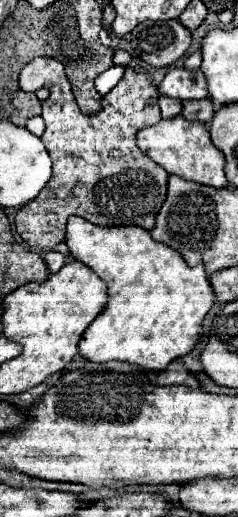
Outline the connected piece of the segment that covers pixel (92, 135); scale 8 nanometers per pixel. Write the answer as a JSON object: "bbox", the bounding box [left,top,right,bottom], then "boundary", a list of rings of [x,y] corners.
{"bbox":[16,58,168,250],"boundary":[[[34,58],[22,72],[20,72],[20,88],[24,92],[38,92],[40,88],[48,88],[50,96],[42,102],[42,118],[46,122],[46,130],[42,134],[42,142],[52,158],[52,178],[44,186],[44,192],[36,196],[36,200],[22,206],[16,214],[16,230],[24,242],[30,246],[40,246],[52,250],[56,244],[62,242],[66,232],[68,216],[76,214],[100,226],[140,226],[150,230],[154,226],[156,214],[166,198],[166,184],[168,172],[158,166],[152,158],[148,158],[136,146],[136,132],[144,126],[160,122],[160,108],[158,108],[158,88],[150,82],[144,72],[136,72],[134,68],[126,66],[124,76],[120,82],[102,98],[102,110],[92,116],[84,116],[74,100],[70,82],[64,74],[64,66],[52,58]]]}

